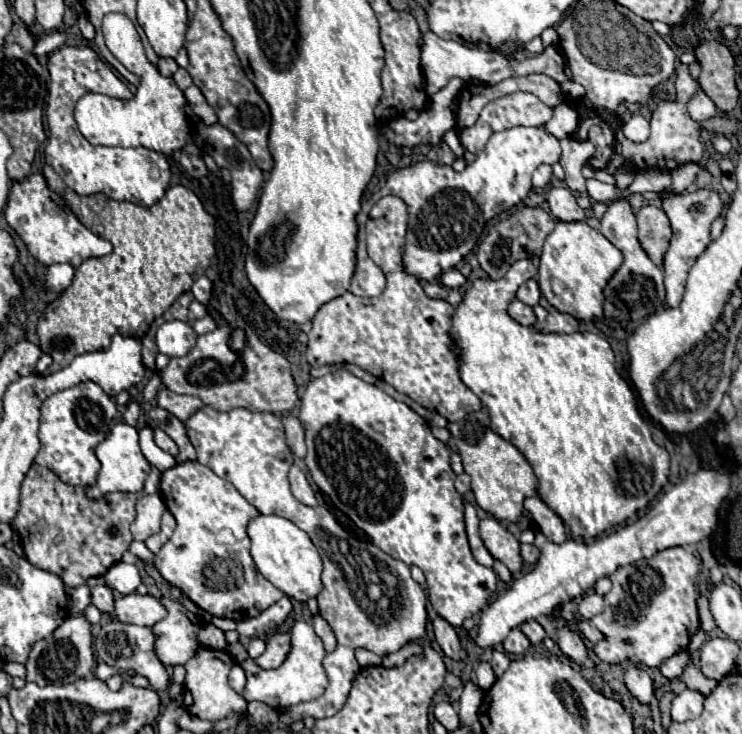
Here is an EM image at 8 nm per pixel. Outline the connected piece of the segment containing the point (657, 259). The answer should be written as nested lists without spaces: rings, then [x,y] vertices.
[[[646,204],[638,210],[636,218],[638,218],[638,230],[640,230],[638,238],[642,242],[642,248],[646,250],[646,254],[656,266],[662,266],[664,252],[672,238],[668,216],[664,214],[662,208]]]

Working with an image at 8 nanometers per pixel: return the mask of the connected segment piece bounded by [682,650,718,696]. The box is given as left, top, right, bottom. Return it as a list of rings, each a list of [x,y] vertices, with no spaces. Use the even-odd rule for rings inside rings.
[[[688,650],[688,662],[686,662],[684,672],[682,672],[682,680],[686,682],[688,688],[698,690],[698,692],[702,692],[704,696],[708,696],[708,694],[714,690],[714,686],[718,684],[718,682],[712,682],[712,680],[708,680],[708,678],[704,678],[704,674],[700,672],[700,668],[694,664],[694,656],[692,656],[690,650]]]

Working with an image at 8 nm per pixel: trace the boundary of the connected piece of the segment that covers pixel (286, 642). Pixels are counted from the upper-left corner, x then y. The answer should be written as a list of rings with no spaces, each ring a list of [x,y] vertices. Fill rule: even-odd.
[[[276,632],[272,636],[268,636],[266,640],[266,652],[256,658],[254,662],[260,668],[278,668],[286,656],[290,654],[290,634],[288,632]]]

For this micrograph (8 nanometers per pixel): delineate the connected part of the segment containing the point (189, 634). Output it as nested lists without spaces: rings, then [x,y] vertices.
[[[160,596],[160,602],[168,614],[164,620],[152,626],[152,632],[156,636],[154,652],[158,660],[170,668],[174,664],[188,662],[198,652],[200,624],[196,616],[190,614],[180,602],[168,596]]]

